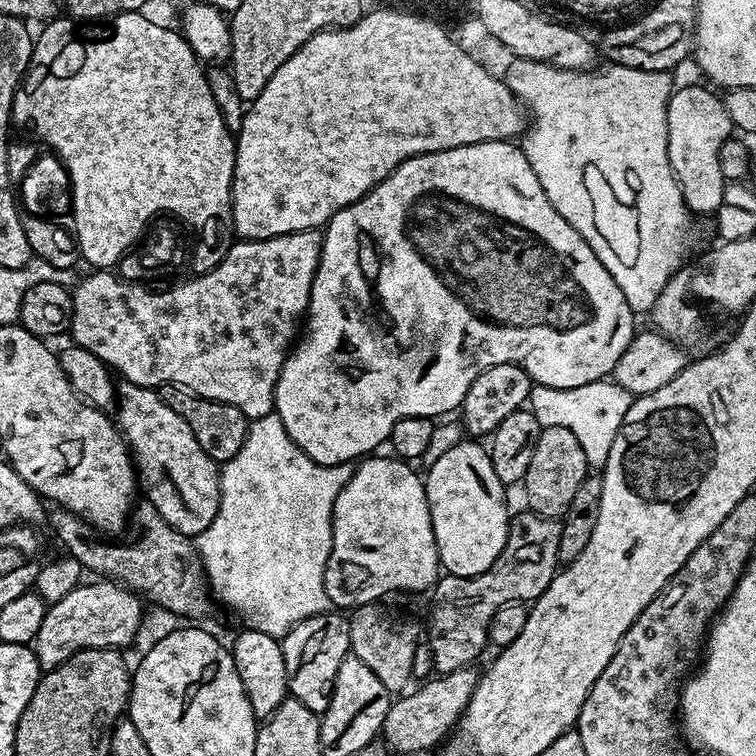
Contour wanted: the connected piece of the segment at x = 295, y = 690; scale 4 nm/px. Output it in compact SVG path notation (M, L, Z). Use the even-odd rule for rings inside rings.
M329 610L298 622L282 637L286 678L291 699L302 702L302 706L323 714L330 706L334 690L334 678L338 666L350 654L349 617L336 610Z

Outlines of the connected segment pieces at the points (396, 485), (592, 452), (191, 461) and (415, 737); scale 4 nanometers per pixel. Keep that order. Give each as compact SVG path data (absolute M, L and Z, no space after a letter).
M369 454L359 461L353 467L350 482L346 482L346 486L338 494L338 498L334 502L334 510L332 511L332 549L330 550L330 558L326 562L326 570L324 571L324 585L326 586L326 594L328 595L329 605L336 610L353 610L362 607L363 604L374 604L383 601L383 596L388 596L391 592L424 592L435 585L438 577L441 575L440 555L438 554L438 546L434 538L434 526L430 522L430 506L426 498L426 490L421 473L416 473L411 463L401 460L395 455L380 456L381 454Z
M611 379L595 380L586 386L573 388L551 388L536 384L528 395L527 407L538 418L541 428L562 426L578 438L582 450L586 454L589 469L603 469L606 458L610 458L610 446L622 426L622 418L626 418L626 410L630 410L633 395Z
M124 382L119 385L118 396L114 420L121 436L128 441L143 495L174 530L193 538L200 536L214 522L214 514L218 514L220 468L217 461L211 460L206 450L198 446L190 426L162 402L157 389Z
M469 666L462 670L437 675L427 682L421 683L417 687L420 688L417 692L409 691L407 694L393 699L384 719L383 743L393 753L424 752L427 748L434 747L451 728L455 729L459 725L460 718L476 689L478 679L476 670L475 667Z

